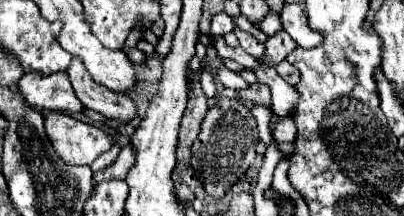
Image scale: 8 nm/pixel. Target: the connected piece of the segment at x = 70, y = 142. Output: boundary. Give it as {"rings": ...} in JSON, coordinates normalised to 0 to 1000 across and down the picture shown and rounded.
{"rings":[[[149,514],[114,523],[109,579],[114,579],[114,625],[119,625],[129,681],[139,681],[139,708],[168,764],[223,764],[228,736],[238,736],[243,718],[252,718],[257,699],[267,699],[282,671],[282,616],[243,597],[233,579],[218,579],[208,560],[193,560],[193,551],[173,542],[163,523],[149,523]]]}

